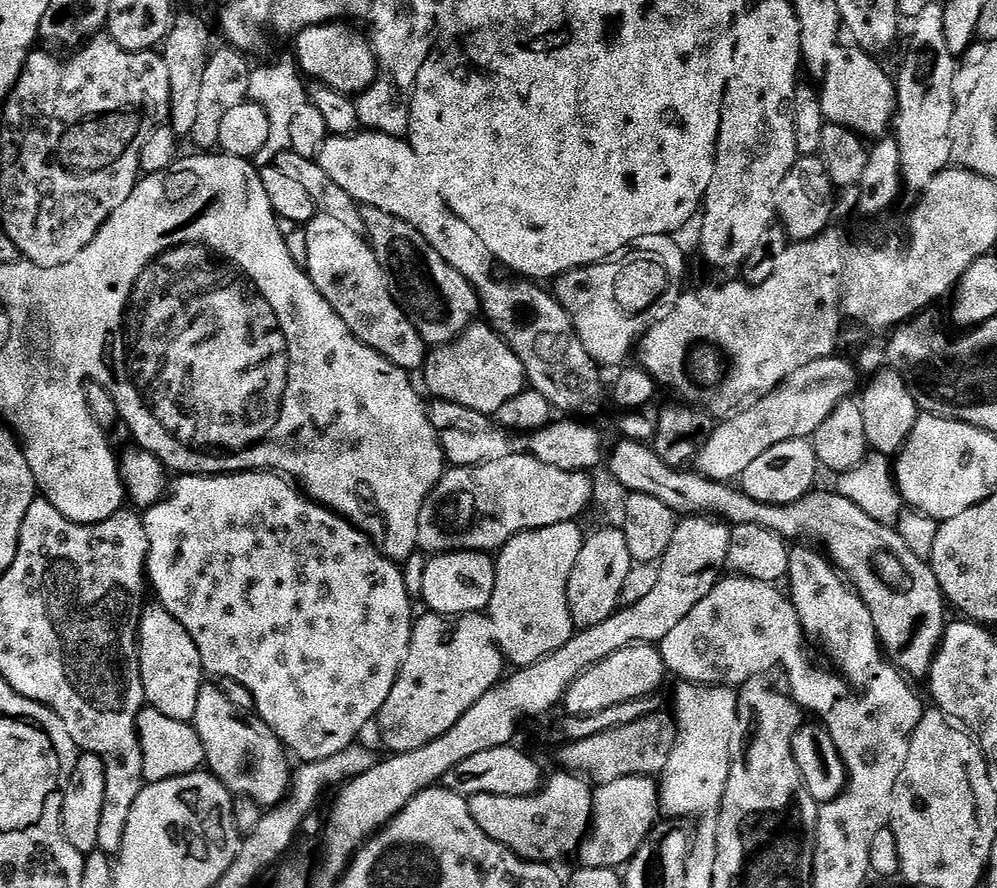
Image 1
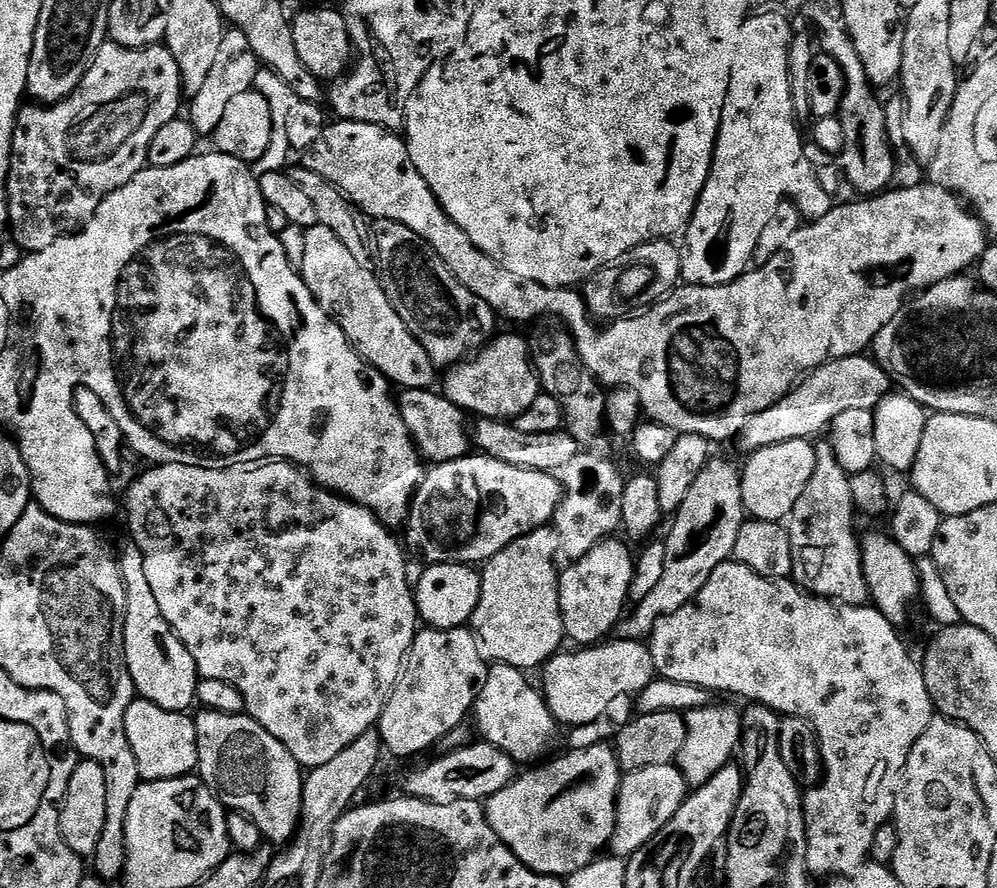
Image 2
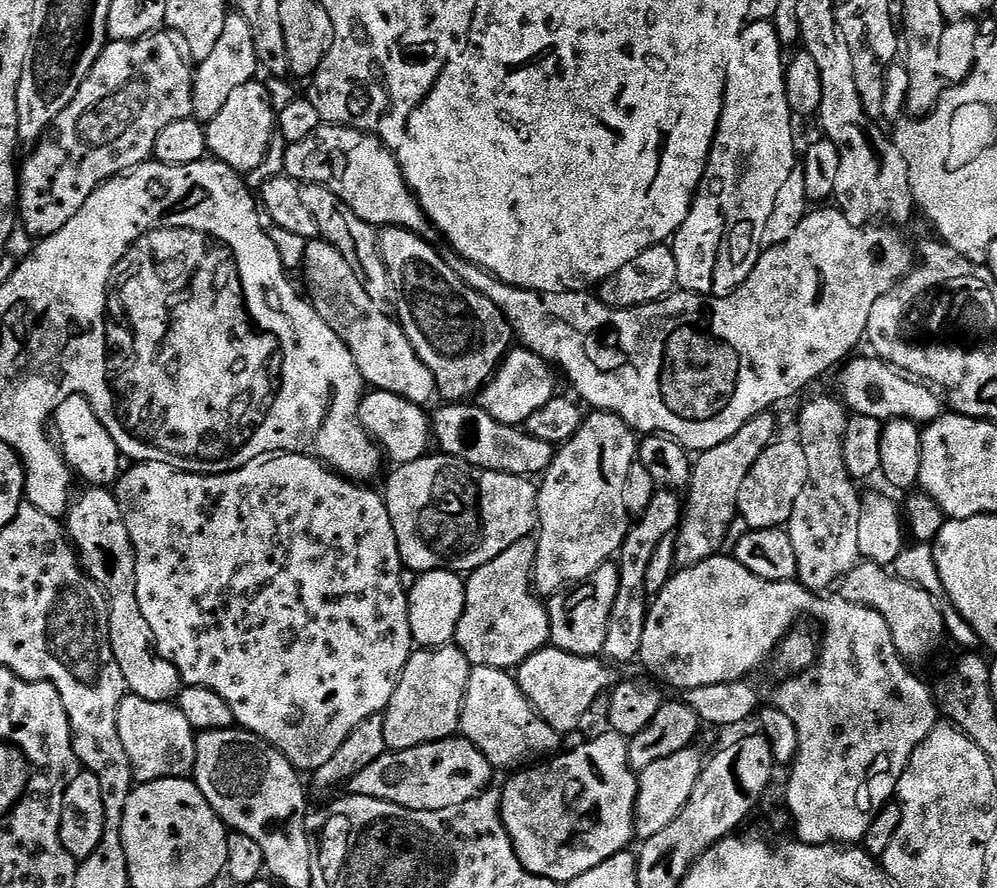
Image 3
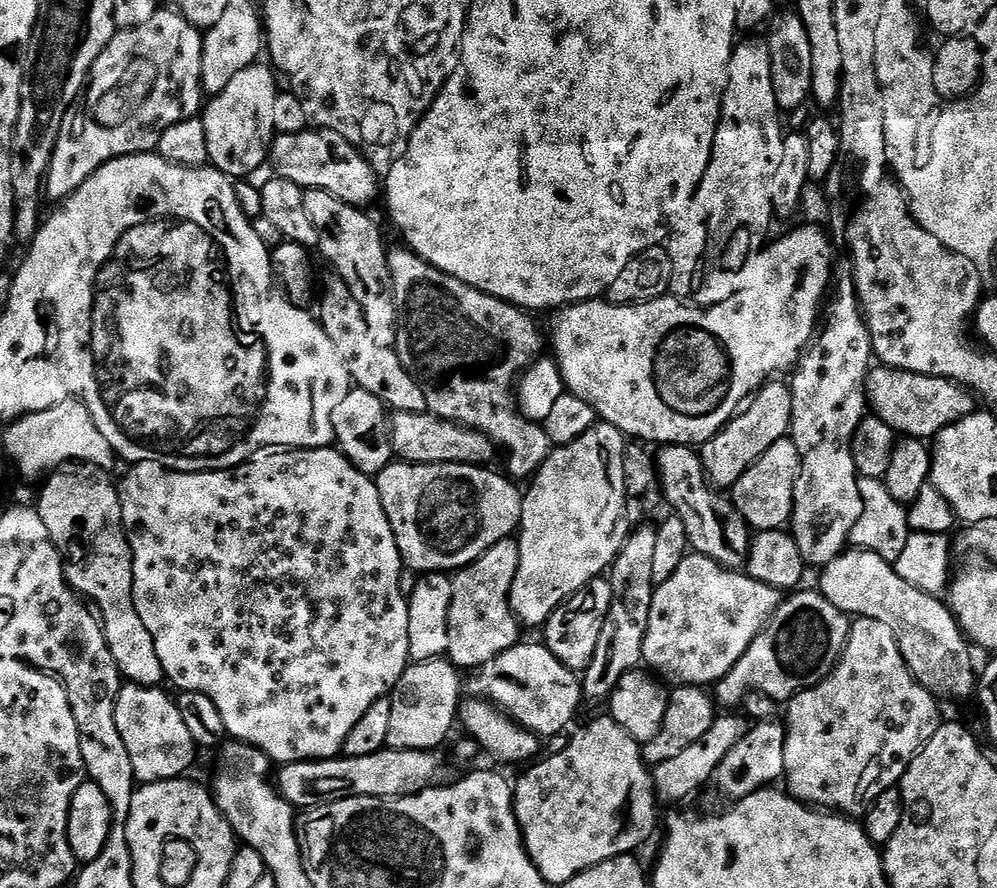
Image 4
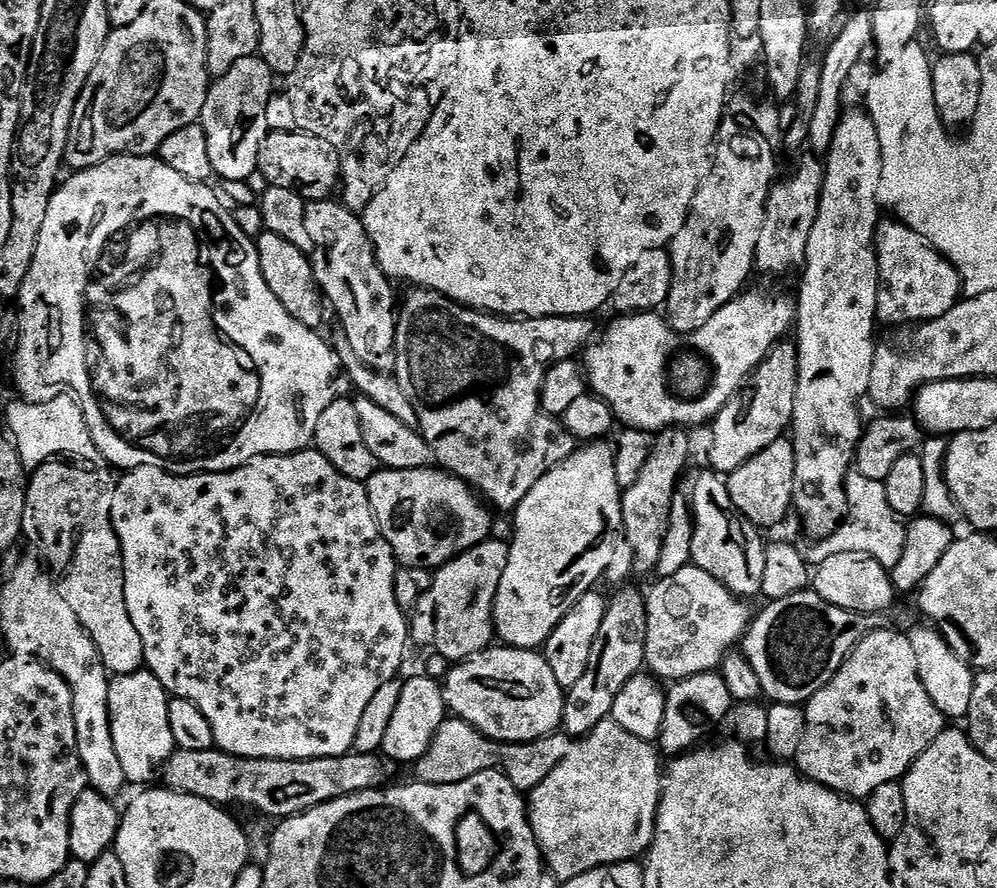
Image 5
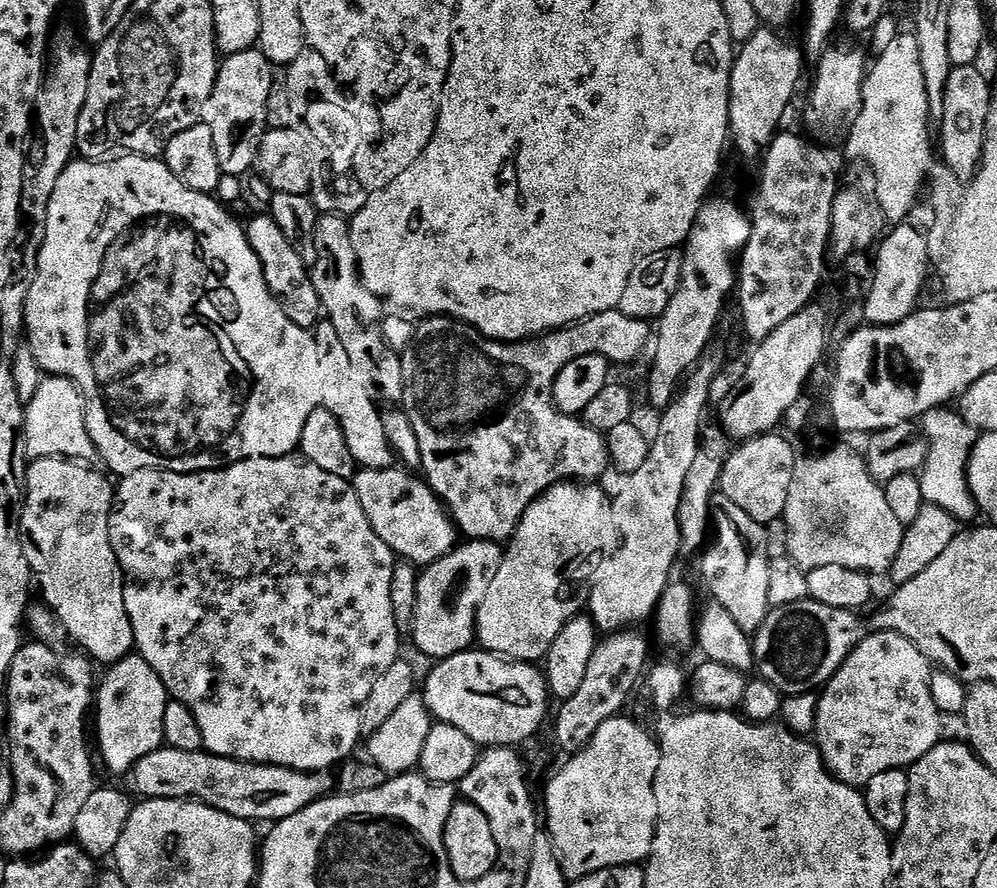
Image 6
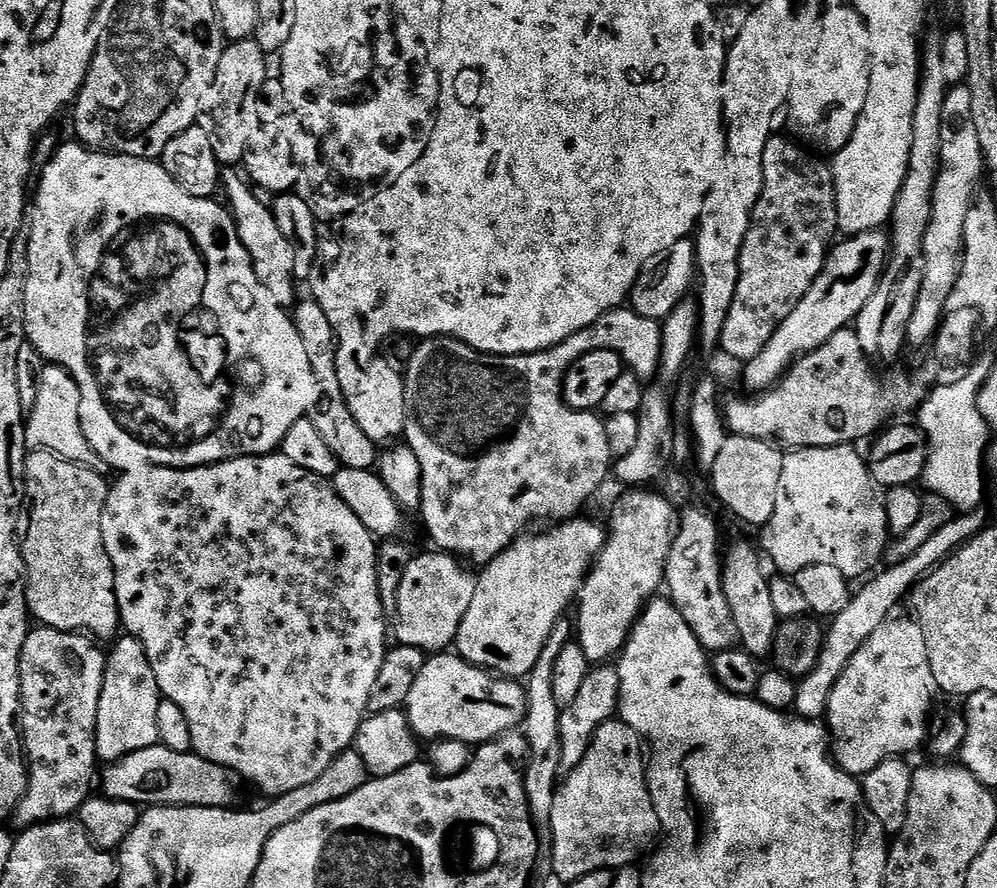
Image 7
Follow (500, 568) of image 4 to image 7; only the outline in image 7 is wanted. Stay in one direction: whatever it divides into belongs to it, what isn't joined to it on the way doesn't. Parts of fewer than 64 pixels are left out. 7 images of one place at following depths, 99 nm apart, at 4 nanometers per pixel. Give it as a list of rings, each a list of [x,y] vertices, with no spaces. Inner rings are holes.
[[[439,550],[431,551],[425,556],[413,555],[406,566],[398,589],[394,640],[396,632],[397,645],[418,648],[425,654],[440,654],[455,645],[458,626],[462,626],[462,618],[466,618],[466,610],[470,610],[474,598],[477,577],[471,576],[459,559]]]

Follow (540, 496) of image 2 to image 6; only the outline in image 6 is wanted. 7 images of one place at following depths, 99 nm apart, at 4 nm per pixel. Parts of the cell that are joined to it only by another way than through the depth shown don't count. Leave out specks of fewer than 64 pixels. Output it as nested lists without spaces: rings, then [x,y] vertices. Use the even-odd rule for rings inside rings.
[[[396,466],[386,470],[365,468],[357,471],[350,483],[378,538],[382,538],[401,561],[413,566],[427,566],[457,547],[458,529],[427,483],[412,476],[415,475],[411,471]]]

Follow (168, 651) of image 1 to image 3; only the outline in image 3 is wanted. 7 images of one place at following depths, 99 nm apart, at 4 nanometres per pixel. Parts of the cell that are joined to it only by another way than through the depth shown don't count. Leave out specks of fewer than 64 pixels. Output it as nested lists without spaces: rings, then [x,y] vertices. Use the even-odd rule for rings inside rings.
[[[92,486],[87,490],[89,492],[80,497],[77,495],[71,501],[66,513],[66,531],[78,553],[81,568],[108,597],[110,646],[118,667],[122,669],[125,689],[131,695],[150,702],[166,704],[175,701],[180,695],[182,681],[176,667],[156,651],[150,622],[142,618],[136,597],[136,551],[130,542],[122,510],[108,488]]]

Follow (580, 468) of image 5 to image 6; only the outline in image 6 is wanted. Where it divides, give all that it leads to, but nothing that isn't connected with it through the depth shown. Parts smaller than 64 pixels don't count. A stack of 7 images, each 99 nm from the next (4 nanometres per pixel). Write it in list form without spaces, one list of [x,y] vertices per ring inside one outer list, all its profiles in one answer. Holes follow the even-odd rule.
[[[592,482],[556,484],[545,490],[526,510],[515,534],[507,541],[500,568],[490,582],[490,590],[486,590],[482,606],[478,606],[476,640],[483,651],[492,652],[513,662],[543,661],[550,646],[554,646],[554,638],[562,634],[562,630],[575,616],[581,615],[581,601],[579,604],[572,599],[575,598],[580,584],[587,585],[592,578],[593,569],[589,565],[613,543],[616,536],[609,497],[596,487],[600,486]]]

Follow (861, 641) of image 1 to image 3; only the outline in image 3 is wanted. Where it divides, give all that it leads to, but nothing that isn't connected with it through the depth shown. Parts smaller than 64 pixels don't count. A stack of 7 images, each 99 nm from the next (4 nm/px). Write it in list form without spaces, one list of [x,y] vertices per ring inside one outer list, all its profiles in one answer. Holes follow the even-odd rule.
[[[835,395],[816,396],[804,404],[800,412],[798,439],[806,453],[806,486],[794,502],[786,531],[798,558],[796,580],[820,594],[831,586],[839,585],[851,568],[861,563],[858,550],[858,518],[862,495],[857,481],[846,470],[842,442],[846,434],[849,413]]]

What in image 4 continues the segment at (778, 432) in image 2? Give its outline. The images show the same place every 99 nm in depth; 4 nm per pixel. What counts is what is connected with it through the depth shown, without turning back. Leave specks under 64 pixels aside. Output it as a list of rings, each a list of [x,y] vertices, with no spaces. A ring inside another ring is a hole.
[[[873,367],[868,373],[868,402],[871,411],[897,434],[914,440],[931,441],[946,426],[972,415],[974,397],[953,380],[902,372],[898,368]]]

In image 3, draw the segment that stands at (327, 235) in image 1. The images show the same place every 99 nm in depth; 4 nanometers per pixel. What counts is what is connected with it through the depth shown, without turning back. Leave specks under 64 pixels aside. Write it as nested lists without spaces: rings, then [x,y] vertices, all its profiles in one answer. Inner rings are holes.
[[[317,238],[307,241],[304,248],[304,276],[308,279],[307,299],[312,308],[342,338],[342,342],[354,354],[354,362],[362,374],[365,385],[381,392],[398,394],[410,402],[428,406],[437,395],[434,374],[414,354],[410,338],[400,329],[400,321],[383,312],[381,305],[366,294],[366,286],[354,274],[354,266],[342,258],[342,254],[329,240]]]

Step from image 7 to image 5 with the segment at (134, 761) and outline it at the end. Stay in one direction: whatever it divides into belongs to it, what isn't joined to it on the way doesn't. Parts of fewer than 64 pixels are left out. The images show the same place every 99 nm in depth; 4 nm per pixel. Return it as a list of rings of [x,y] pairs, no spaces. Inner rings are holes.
[[[177,750],[163,766],[162,784],[171,792],[189,792],[191,796],[208,800],[212,804],[221,806],[241,804],[244,808],[257,808],[268,816],[283,818],[296,816],[300,812],[308,812],[326,802],[355,792],[371,792],[379,789],[385,783],[384,768],[380,765],[379,759],[381,760],[379,755],[358,751],[353,751],[346,756],[314,758],[313,760],[243,760],[241,756],[232,756],[229,752],[219,750],[190,750],[189,752]]]

